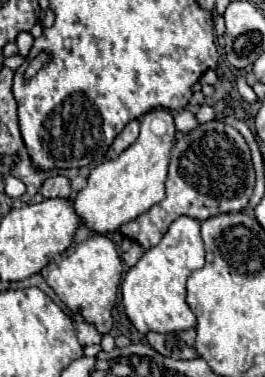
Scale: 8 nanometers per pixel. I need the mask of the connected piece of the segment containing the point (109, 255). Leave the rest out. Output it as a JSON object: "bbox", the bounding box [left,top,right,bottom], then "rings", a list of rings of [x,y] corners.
{"bbox":[47,235,123,333],"rings":[[[91,235],[75,247],[71,255],[59,257],[47,267],[47,285],[57,293],[57,297],[69,307],[73,315],[81,315],[85,323],[93,325],[99,333],[109,333],[113,325],[111,309],[117,299],[119,283],[123,275],[123,263],[117,255],[113,241],[105,235]]]}

